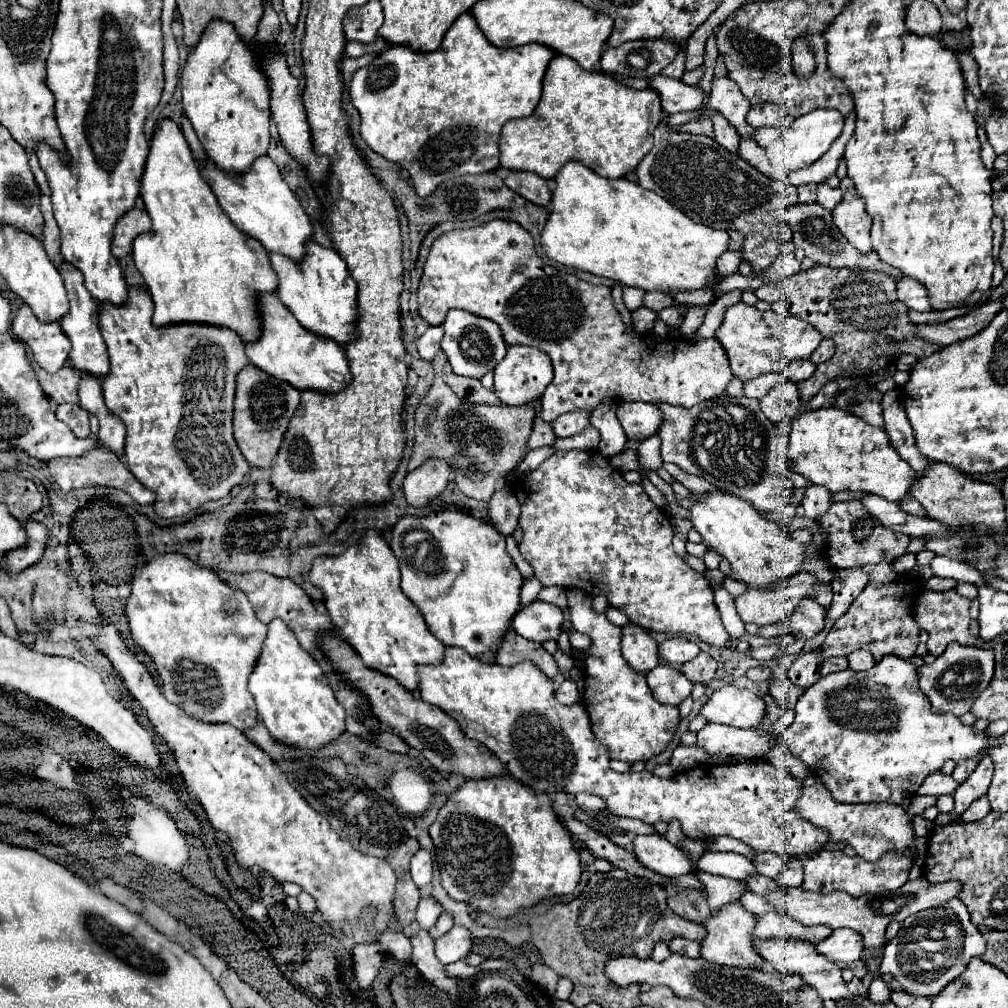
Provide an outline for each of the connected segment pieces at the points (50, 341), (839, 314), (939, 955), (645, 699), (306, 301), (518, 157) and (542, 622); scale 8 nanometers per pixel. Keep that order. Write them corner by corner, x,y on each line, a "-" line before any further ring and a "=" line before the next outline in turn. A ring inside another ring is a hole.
21,305
11,331
17,341
23,341
31,347
35,361
47,373
53,375
65,365
71,345
59,323
41,323
27,305
=
815,265
809,271
799,271
791,279
777,283
777,287
783,297
791,301
791,313
795,317
801,317
819,329
823,337
835,341
835,355
827,363
817,365
815,373
797,385
803,403
807,403
831,379
877,373
897,361
903,353
925,359
941,349
941,345
915,335
915,323
907,315
909,307
899,301
895,293
895,279
887,273
=
953,899
943,907
919,911
903,921
901,933
885,945
881,973
891,973
901,989
913,997
935,997
965,971
973,957
981,957
985,949
987,941
971,923
967,907
-
933,929
941,929
945,935
929,935
=
567,589
567,599
569,599
569,615
571,615
571,623
575,627
575,631
585,633
591,637
591,647
585,651
585,697
583,697
583,705
591,717
591,727
593,727
593,735
595,739
599,739
599,743
609,747
611,759
621,759
621,761
629,761
629,763
637,763
637,761
649,761
653,757
657,757
661,751
665,751
665,747
669,745
669,741
673,739
677,725
679,725
679,709
675,705
663,705
659,703
651,689
647,687
645,675
635,675
635,671
631,671
631,667
627,667
625,659
621,657
621,627
613,625
605,615
599,615
593,611
591,607
591,597
579,589
=
311,241
307,243
307,259
303,259
303,263
295,263
283,255
269,255
269,259
279,277
277,297
307,331
323,339
333,339
341,347
355,341
355,321
359,319
357,283
335,249
327,249
=
555,55
549,61
543,79
543,97
531,117
513,119
501,129
499,139
499,163
511,171
531,171
543,179
555,179
559,169
569,161
579,161
593,169
597,175
607,179
619,179
635,171
641,159
653,147
653,131
663,119
659,97
651,89
635,91
625,85
615,83
605,73
585,71
571,57
=
537,601
527,607
521,607
519,615
515,615
513,619
515,631
521,637
537,643
545,643
549,639
557,641
563,631
563,625
565,625
563,611
545,601

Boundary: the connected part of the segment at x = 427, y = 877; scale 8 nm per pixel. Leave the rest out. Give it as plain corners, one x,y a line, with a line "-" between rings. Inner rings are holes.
419,849
415,857
411,859
411,875
417,883
417,887
429,885
433,877
433,857
427,849

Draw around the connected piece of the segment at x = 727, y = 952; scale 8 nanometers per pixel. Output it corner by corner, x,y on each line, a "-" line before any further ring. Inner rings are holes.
739,901
725,905
721,911
713,913
713,917
705,923
707,927
707,939
701,943
701,957
727,967
739,967
739,969
761,969
763,961
759,959
757,951
753,951
753,927
755,927
755,915
751,915

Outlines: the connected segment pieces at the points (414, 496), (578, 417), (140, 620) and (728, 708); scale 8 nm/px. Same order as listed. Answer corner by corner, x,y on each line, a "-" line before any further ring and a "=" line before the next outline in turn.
429,459
405,477
403,493
409,505
425,507
439,497
451,479
451,467
441,459
=
569,411
559,415
551,427
557,437
573,437
581,433
589,425
589,413
587,411
=
165,553
143,565
141,573
131,581
131,597
125,613
131,637
153,659
161,679
161,693
169,703
179,705
187,715
203,723
229,723
241,731
255,727
259,715
253,695
247,691
247,681
261,657
267,625
255,617
251,603
247,603
241,591
235,591
213,571
191,563
187,557
=
729,685
709,697
701,715
707,719
727,719
727,725
743,725
743,729
759,727
765,717
765,701
749,689

